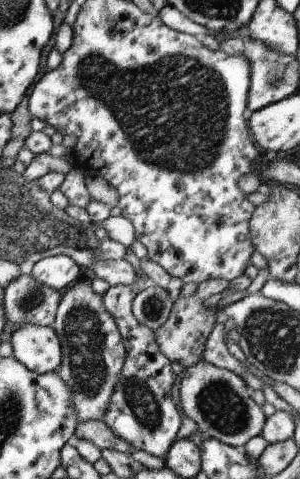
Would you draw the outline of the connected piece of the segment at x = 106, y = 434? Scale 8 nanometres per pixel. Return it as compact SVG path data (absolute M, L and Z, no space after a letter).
M102 419L80 421L76 425L74 435L77 439L93 442L101 451L117 450L129 455L135 451L130 443L115 435Z

